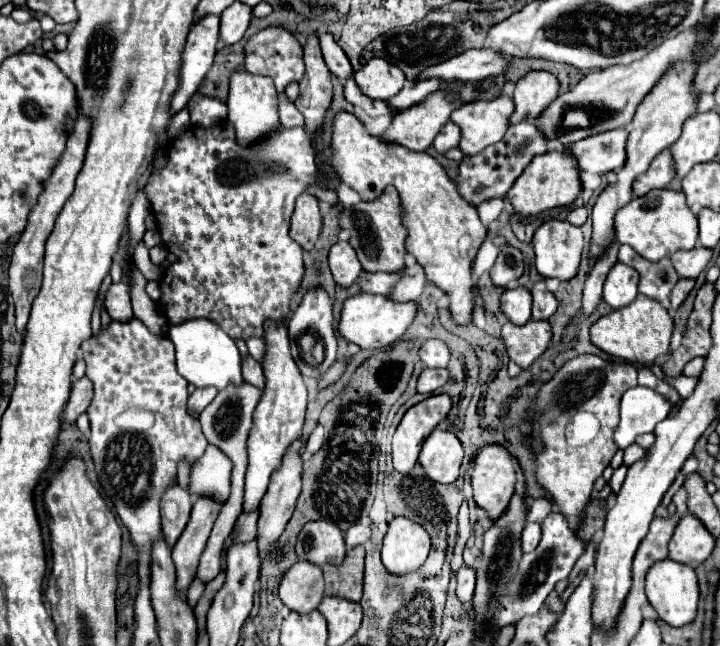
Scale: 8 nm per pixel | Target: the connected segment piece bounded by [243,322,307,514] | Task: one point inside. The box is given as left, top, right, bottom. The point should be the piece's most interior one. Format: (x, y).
(278, 419)

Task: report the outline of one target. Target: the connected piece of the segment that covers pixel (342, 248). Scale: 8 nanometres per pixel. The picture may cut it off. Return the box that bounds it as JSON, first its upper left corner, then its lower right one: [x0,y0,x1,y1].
[329,242,363,288]

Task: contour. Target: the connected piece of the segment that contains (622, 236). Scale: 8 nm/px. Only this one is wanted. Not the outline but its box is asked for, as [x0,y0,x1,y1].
[615,190,697,262]

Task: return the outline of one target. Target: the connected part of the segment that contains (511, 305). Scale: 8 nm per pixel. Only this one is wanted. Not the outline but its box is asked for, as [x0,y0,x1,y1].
[501,286,531,326]

